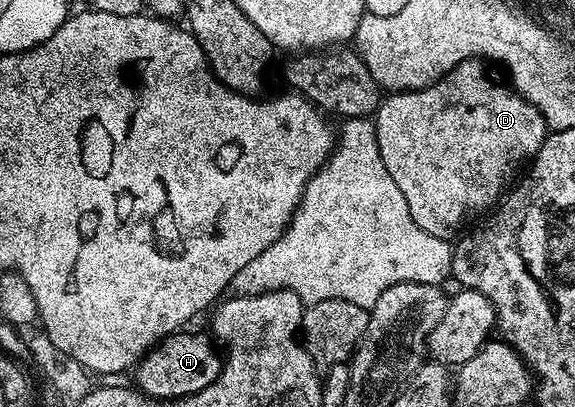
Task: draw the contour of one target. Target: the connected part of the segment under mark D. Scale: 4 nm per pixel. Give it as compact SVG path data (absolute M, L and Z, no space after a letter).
M471 58L455 66L433 86L389 93L375 112L382 164L386 164L386 172L394 176L394 184L402 188L414 224L430 232L430 236L451 239L459 222L466 221L471 214L483 215L491 211L517 177L516 169L523 164L524 158L525 162L535 158L545 140L541 107L517 94L511 85L495 82L487 69L489 67L481 59Z

